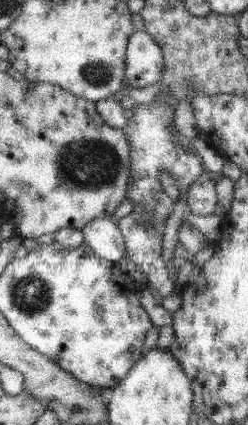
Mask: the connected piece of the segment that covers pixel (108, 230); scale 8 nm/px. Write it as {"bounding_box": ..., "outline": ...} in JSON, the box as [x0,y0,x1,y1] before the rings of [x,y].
{"bounding_box":[82,218,125,262],"outline":[[[115,218],[91,220],[82,230],[84,243],[96,256],[109,261],[124,262],[125,242]]]}

